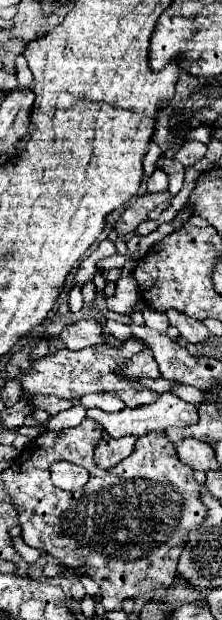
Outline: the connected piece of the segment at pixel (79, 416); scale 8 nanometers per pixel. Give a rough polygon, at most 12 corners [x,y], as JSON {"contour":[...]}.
{"contour":[[77,404],[51,416],[47,430],[77,426],[85,418],[85,406]]}

